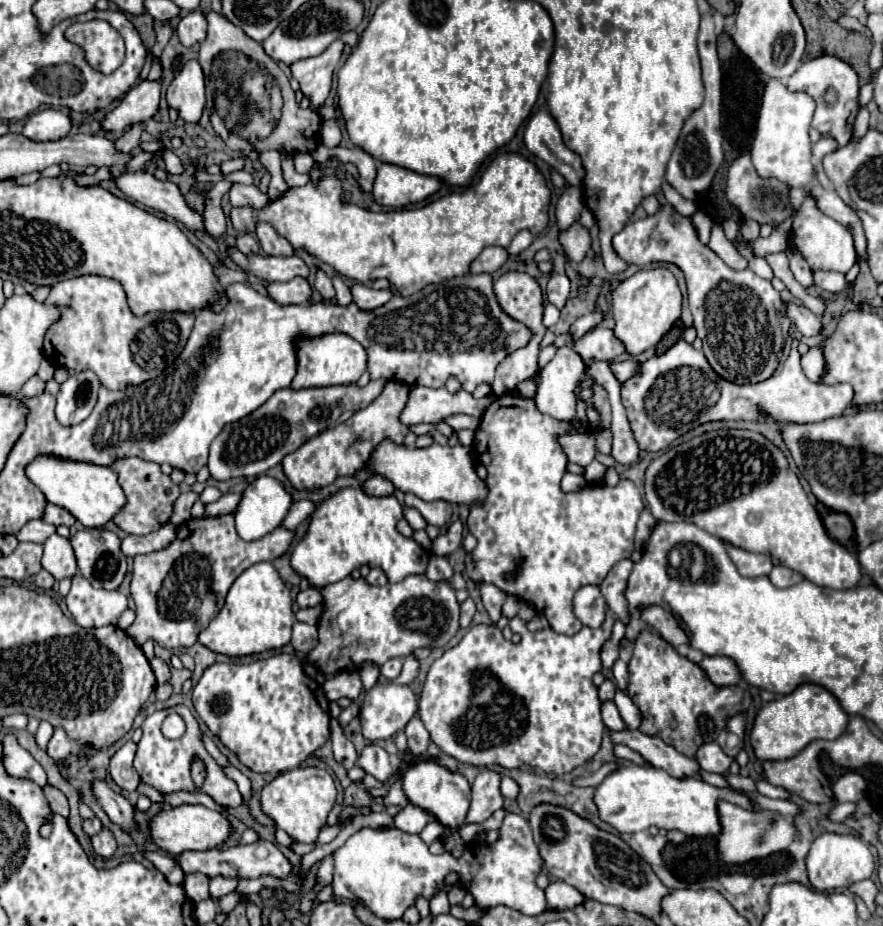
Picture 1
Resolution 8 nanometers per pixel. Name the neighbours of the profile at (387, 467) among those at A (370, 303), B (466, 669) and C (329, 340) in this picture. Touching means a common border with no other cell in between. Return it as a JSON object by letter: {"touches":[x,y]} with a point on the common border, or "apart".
{"A":"apart","B":"apart","C":"apart"}

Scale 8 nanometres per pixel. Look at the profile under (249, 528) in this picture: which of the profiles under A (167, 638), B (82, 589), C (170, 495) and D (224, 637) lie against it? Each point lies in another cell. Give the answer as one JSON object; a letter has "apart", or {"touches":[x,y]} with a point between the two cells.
{"A":{"touches":[250,540]},"B":"apart","C":"apart","D":"apart"}

